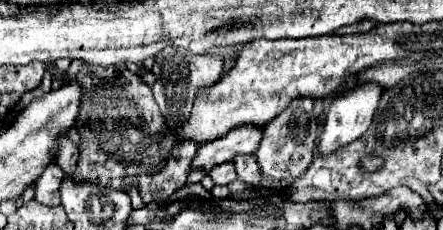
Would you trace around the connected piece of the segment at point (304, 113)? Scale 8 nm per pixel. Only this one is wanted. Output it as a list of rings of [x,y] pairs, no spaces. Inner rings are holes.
[[[296,98],[296,102],[288,106],[288,110],[284,110],[280,116],[266,124],[264,138],[256,152],[256,160],[264,176],[276,180],[292,180],[308,170],[308,166],[314,160],[314,148],[318,138],[318,122],[312,112],[312,104],[312,98]]]

